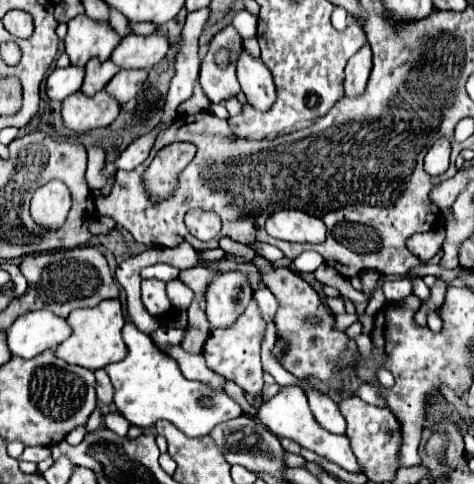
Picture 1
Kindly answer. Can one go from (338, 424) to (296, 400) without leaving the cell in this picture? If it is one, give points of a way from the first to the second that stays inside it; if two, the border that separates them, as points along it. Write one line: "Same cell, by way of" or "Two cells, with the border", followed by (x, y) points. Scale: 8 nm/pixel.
Two cells, with the border (304, 389), (310, 410), (316, 422), (324, 430), (332, 434), (344, 435)

